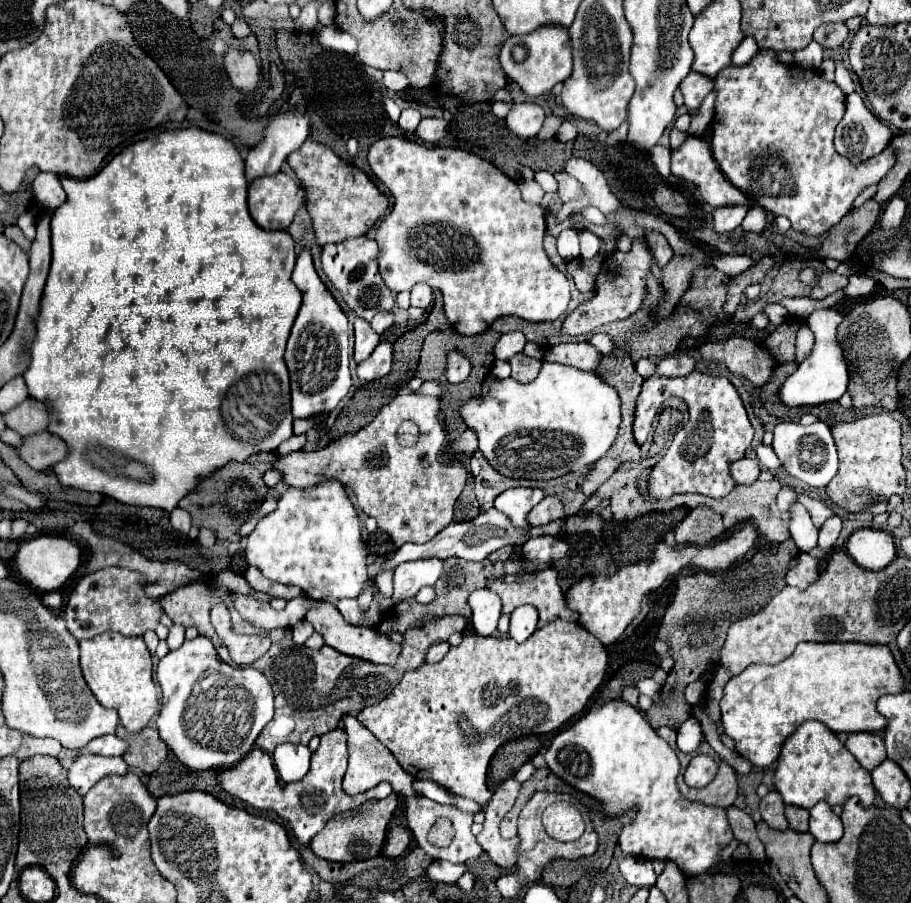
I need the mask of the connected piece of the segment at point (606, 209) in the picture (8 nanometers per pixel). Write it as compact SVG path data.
M568 158L564 162L564 170L582 184L582 190L584 194L572 202L566 202L564 208L558 213L557 220L560 222L564 218L568 217L572 212L578 212L578 210L584 210L588 206L596 206L602 214L614 214L622 204L620 200L612 194L612 190L608 188L608 182L604 178L604 174L594 166L590 164L588 160L582 160L582 158Z

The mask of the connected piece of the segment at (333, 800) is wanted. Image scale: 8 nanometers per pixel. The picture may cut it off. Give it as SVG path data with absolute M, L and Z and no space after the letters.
M336 728L328 734L322 734L320 740L322 740L320 748L312 754L308 774L298 782L282 784L278 780L272 756L262 748L252 748L242 758L242 762L236 762L234 766L230 766L230 770L228 768L220 770L216 776L216 782L224 792L244 800L254 808L276 812L292 826L298 842L306 846L336 814L342 814L344 810L358 810L358 806L362 806L366 800L382 800L388 794L392 794L390 784L378 784L370 788L366 794L348 796L342 790L342 778L348 764L348 736L342 728Z

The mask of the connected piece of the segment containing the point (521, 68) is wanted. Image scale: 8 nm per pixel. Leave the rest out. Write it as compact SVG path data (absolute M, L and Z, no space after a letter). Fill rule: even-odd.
M542 26L542 30L536 30L534 34L526 36L510 36L500 50L500 64L502 70L520 84L520 88L528 96L540 96L548 90L552 90L554 84L564 82L572 74L572 50L570 50L570 40L568 40L568 30L554 30L554 26ZM516 44L522 44L528 50L528 56L524 62L514 62L512 58L512 48Z

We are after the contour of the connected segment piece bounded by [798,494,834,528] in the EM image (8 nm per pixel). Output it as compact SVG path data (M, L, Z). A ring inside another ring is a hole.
M800 494L798 502L802 502L802 504L808 508L808 512L810 512L810 516L812 516L812 522L814 522L816 528L820 528L828 518L834 516L834 510L832 510L830 506L826 506L826 504L824 504L822 500L818 500L818 498L810 498L808 494Z

